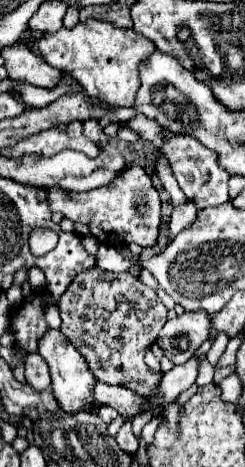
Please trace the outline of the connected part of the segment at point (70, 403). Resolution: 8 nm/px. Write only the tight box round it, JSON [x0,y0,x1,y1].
[40,330,96,414]

